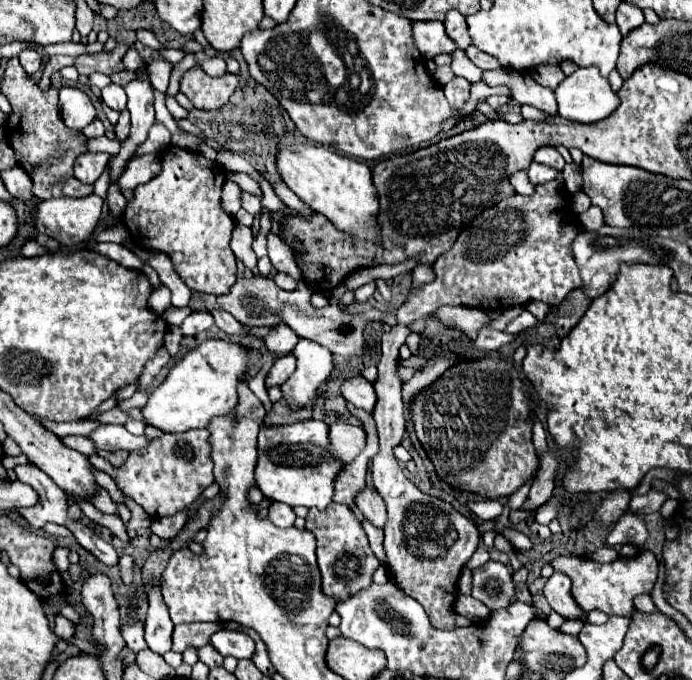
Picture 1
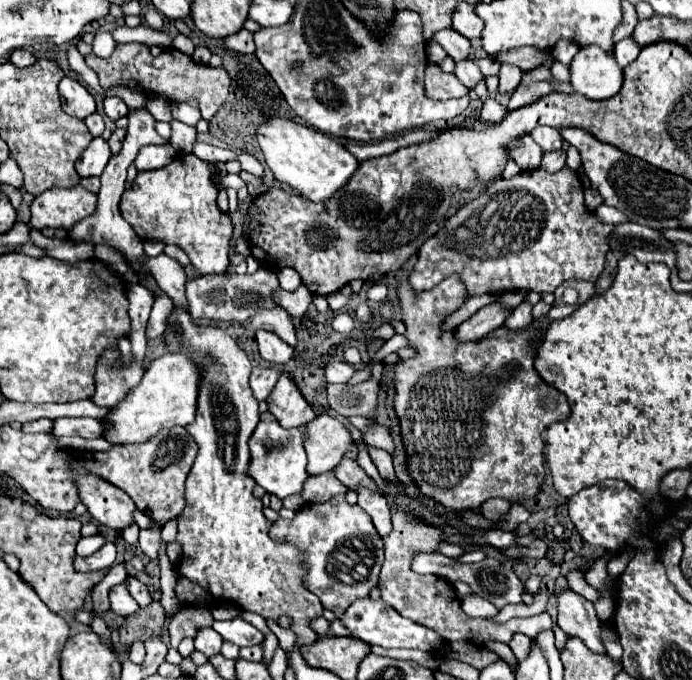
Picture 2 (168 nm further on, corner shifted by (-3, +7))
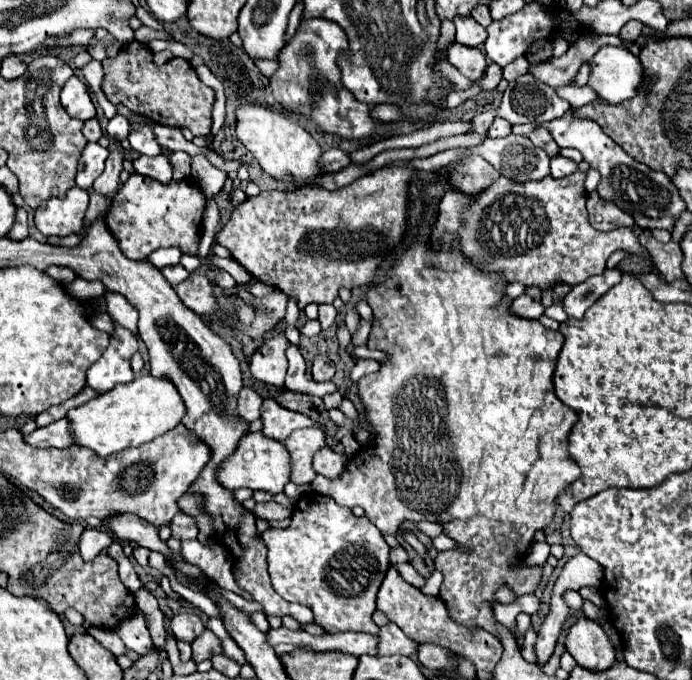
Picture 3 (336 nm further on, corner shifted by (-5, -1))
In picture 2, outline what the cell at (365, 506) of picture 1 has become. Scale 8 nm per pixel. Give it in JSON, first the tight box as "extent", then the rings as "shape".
{"extent":[336,457,380,493],"shape":[[[344,457],[344,459],[340,461],[340,465],[336,467],[336,477],[338,477],[346,487],[352,487],[352,489],[356,489],[356,487],[366,487],[366,489],[372,489],[374,493],[380,493],[376,481],[374,481],[370,475],[366,475],[366,471],[364,471],[354,459],[350,459],[350,457]]]}

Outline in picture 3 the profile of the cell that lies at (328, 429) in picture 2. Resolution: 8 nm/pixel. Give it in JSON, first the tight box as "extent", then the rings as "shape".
{"extent":[284,427,326,485],"shape":[[[304,427],[290,433],[290,437],[284,441],[284,447],[290,453],[292,461],[292,471],[290,471],[292,483],[306,485],[316,477],[312,469],[312,457],[324,445],[326,445],[324,433],[318,427]]]}

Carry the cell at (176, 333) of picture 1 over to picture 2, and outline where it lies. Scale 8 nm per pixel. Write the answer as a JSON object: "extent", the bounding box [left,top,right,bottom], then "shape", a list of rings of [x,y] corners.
{"extent":[140,253,188,313],"shape":[[[160,253],[156,257],[148,257],[144,255],[140,261],[140,267],[146,269],[148,273],[152,273],[152,277],[158,281],[160,289],[174,301],[176,309],[174,313],[186,313],[188,309],[188,301],[186,301],[186,273],[184,269],[170,259],[168,255]]]}

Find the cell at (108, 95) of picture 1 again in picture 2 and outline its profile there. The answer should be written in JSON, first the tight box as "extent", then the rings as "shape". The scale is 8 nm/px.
{"extent":[104,97,128,121],"shape":[[[106,97],[104,99],[104,111],[106,111],[106,115],[112,121],[116,121],[118,117],[122,117],[122,115],[128,113],[128,107],[126,107],[126,103],[120,97]]]}

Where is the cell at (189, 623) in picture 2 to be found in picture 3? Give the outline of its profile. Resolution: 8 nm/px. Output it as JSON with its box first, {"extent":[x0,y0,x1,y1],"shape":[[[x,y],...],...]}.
{"extent":[172,613,204,643],"shape":[[[180,613],[172,619],[172,631],[176,639],[192,643],[204,631],[204,623],[196,613]]]}

